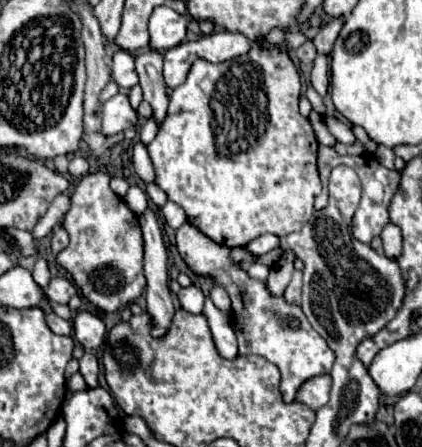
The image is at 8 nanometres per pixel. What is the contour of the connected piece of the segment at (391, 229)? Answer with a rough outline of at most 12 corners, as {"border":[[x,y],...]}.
{"border":[[393,223],[383,229],[385,255],[399,259],[403,253],[401,229]]}

